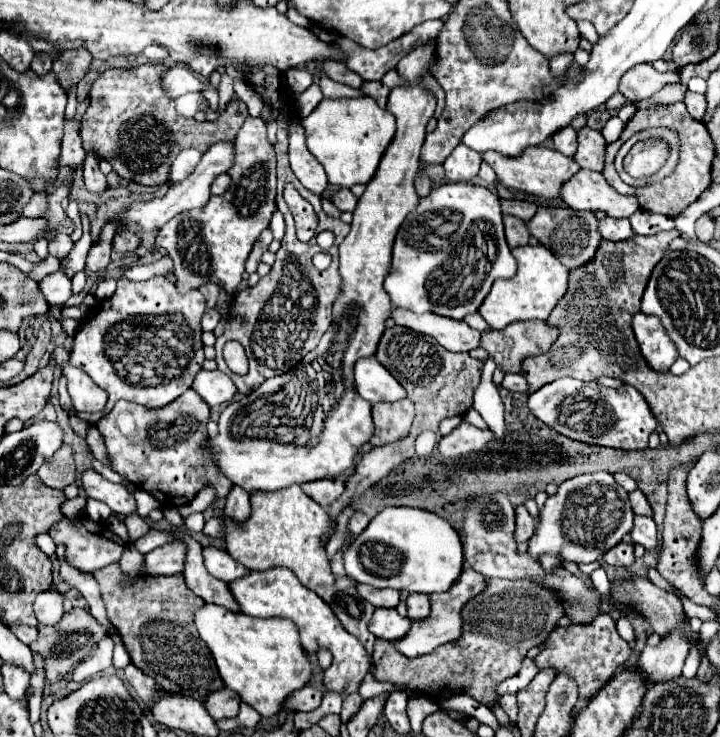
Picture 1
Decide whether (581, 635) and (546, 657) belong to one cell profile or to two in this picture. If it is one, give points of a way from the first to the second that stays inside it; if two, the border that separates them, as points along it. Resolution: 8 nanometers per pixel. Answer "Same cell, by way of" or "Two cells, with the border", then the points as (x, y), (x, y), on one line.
Same cell, by way of (566, 649)

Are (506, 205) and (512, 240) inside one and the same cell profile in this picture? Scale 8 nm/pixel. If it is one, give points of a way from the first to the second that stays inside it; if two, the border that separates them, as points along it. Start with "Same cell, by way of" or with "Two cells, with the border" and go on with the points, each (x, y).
Two cells, with the border (504, 215), (511, 215), (517, 217), (518, 219), (521, 219), (523, 220), (523, 222), (527, 223)

